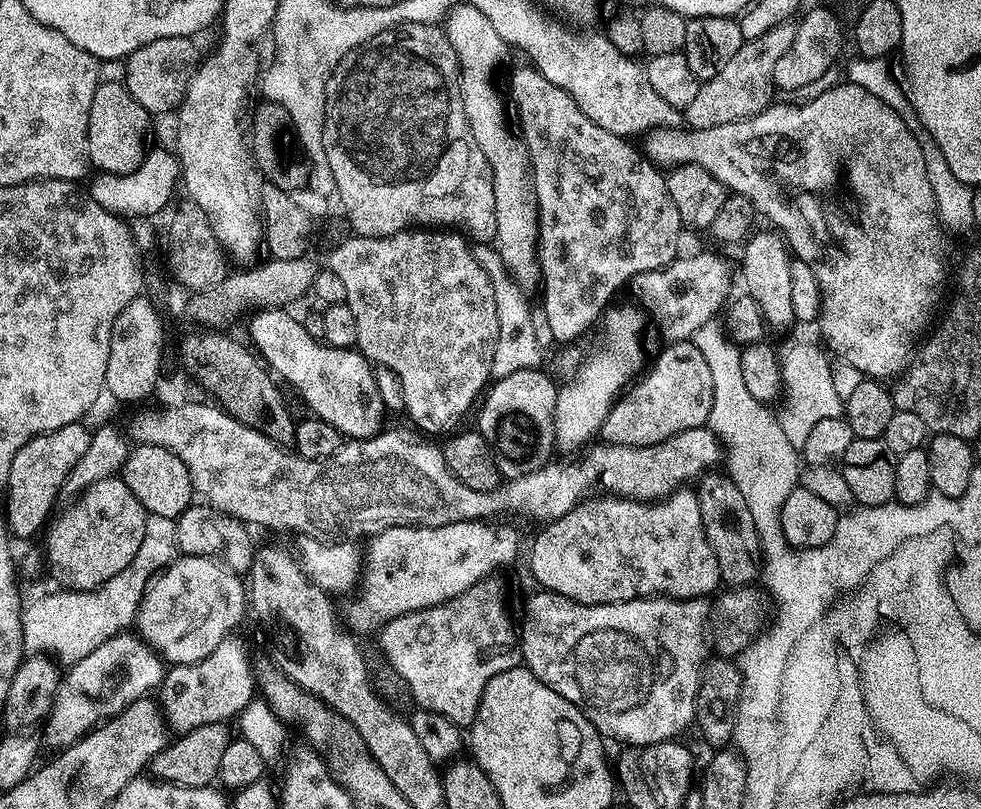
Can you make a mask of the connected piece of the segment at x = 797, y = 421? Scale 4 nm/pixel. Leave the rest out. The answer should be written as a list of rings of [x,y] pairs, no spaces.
[[[792,344],[785,352],[779,353],[786,400],[790,406],[783,412],[781,410],[778,419],[783,434],[790,441],[790,449],[796,452],[802,450],[816,422],[843,415],[843,401],[835,391],[829,353],[817,344]]]

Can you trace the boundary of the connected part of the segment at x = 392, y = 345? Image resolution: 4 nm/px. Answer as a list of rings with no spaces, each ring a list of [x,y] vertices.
[[[409,230],[393,236],[357,236],[352,234],[349,237],[349,240],[342,241],[329,254],[326,264],[327,267],[334,270],[334,274],[338,274],[338,278],[342,278],[342,283],[346,286],[346,303],[350,306],[350,310],[354,310],[354,318],[358,322],[356,348],[373,365],[388,368],[399,378],[404,399],[404,412],[422,431],[445,431],[444,433],[447,433],[449,430],[455,429],[457,427],[457,425],[455,426],[456,419],[467,414],[468,407],[472,403],[474,403],[473,405],[477,403],[478,397],[485,391],[486,385],[489,383],[495,343],[498,342],[497,303],[494,302],[494,287],[491,286],[486,270],[475,260],[475,254],[469,241],[456,230]]]

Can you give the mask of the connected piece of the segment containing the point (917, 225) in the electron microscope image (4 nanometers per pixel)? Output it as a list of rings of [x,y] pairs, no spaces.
[[[841,82],[841,84],[834,85],[833,88],[826,89],[821,96],[816,96],[813,100],[806,101],[801,108],[799,108],[796,104],[779,104],[779,102],[776,102],[766,110],[762,110],[750,118],[739,120],[738,122],[726,122],[726,126],[692,128],[691,130],[687,130],[688,132],[682,129],[683,128],[679,127],[660,128],[649,133],[647,138],[643,141],[645,144],[642,144],[643,151],[646,153],[648,159],[651,160],[653,164],[664,170],[671,170],[675,168],[677,164],[697,164],[698,166],[702,166],[702,170],[706,170],[714,177],[714,179],[716,179],[716,183],[721,189],[723,187],[728,188],[724,190],[727,190],[729,193],[737,192],[746,198],[750,198],[752,200],[752,205],[756,207],[757,213],[759,213],[763,219],[765,216],[765,218],[772,223],[769,225],[771,225],[773,229],[779,230],[782,233],[784,239],[788,242],[788,247],[793,257],[797,260],[801,260],[802,262],[806,262],[806,266],[810,266],[810,270],[814,270],[814,278],[818,278],[818,282],[820,283],[820,318],[818,321],[818,329],[820,328],[821,334],[824,335],[825,341],[823,340],[823,343],[826,345],[827,351],[831,353],[831,355],[835,357],[839,363],[849,364],[850,366],[856,367],[856,369],[859,370],[865,378],[888,382],[888,379],[890,379],[891,376],[894,376],[893,378],[899,377],[901,373],[903,373],[912,363],[914,353],[917,351],[922,337],[929,331],[928,323],[931,322],[932,315],[935,314],[936,307],[939,306],[940,299],[944,296],[944,279],[948,276],[948,248],[944,245],[944,235],[946,235],[946,229],[944,225],[940,223],[940,219],[938,218],[938,206],[936,205],[936,199],[934,198],[934,186],[930,186],[930,178],[926,175],[926,158],[922,154],[922,146],[920,145],[921,137],[919,135],[915,136],[915,134],[912,133],[913,129],[910,125],[907,124],[907,122],[903,120],[903,118],[901,118],[901,116],[899,116],[899,114],[896,113],[896,111],[894,111],[890,106],[886,106],[886,102],[882,102],[870,90],[862,90],[862,86],[847,82]]]

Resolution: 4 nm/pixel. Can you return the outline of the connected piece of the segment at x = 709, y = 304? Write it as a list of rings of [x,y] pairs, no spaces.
[[[702,252],[694,256],[677,257],[667,267],[635,275],[628,290],[643,302],[649,313],[655,312],[656,326],[665,343],[685,343],[695,337],[702,325],[711,323],[716,312],[725,305],[728,278],[721,260]]]

